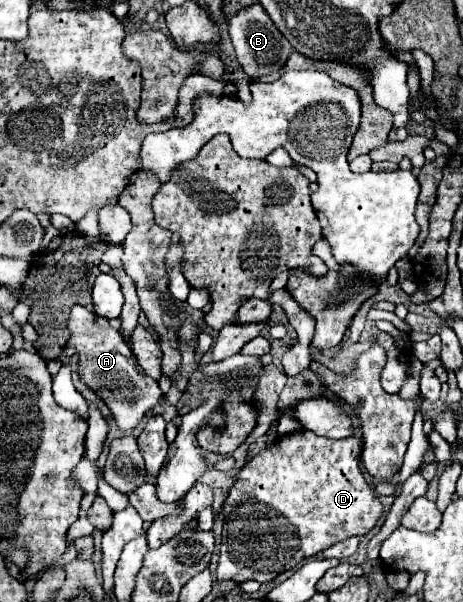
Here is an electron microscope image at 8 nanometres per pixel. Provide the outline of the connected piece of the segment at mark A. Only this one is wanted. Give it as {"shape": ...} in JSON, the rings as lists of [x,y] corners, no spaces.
{"shape":[[[75,304],[71,308],[71,316],[67,320],[67,330],[69,330],[69,340],[67,348],[75,348],[75,356],[79,358],[77,362],[77,374],[81,382],[85,382],[111,410],[117,426],[123,432],[133,430],[145,414],[159,404],[163,398],[163,392],[151,376],[145,374],[145,370],[137,364],[137,358],[133,356],[131,348],[123,340],[121,332],[115,330],[109,324],[109,318],[97,316],[83,306]]]}

